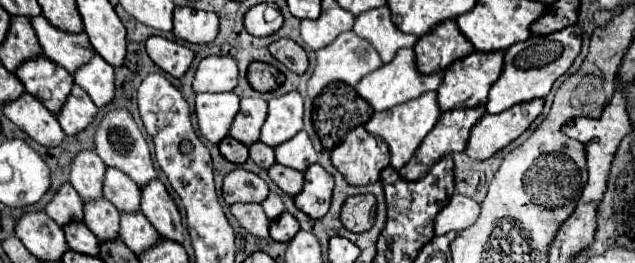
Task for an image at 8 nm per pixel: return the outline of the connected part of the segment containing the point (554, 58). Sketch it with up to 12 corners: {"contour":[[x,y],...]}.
{"contour":[[577,25],[505,51],[487,113],[545,97],[581,53]]}

